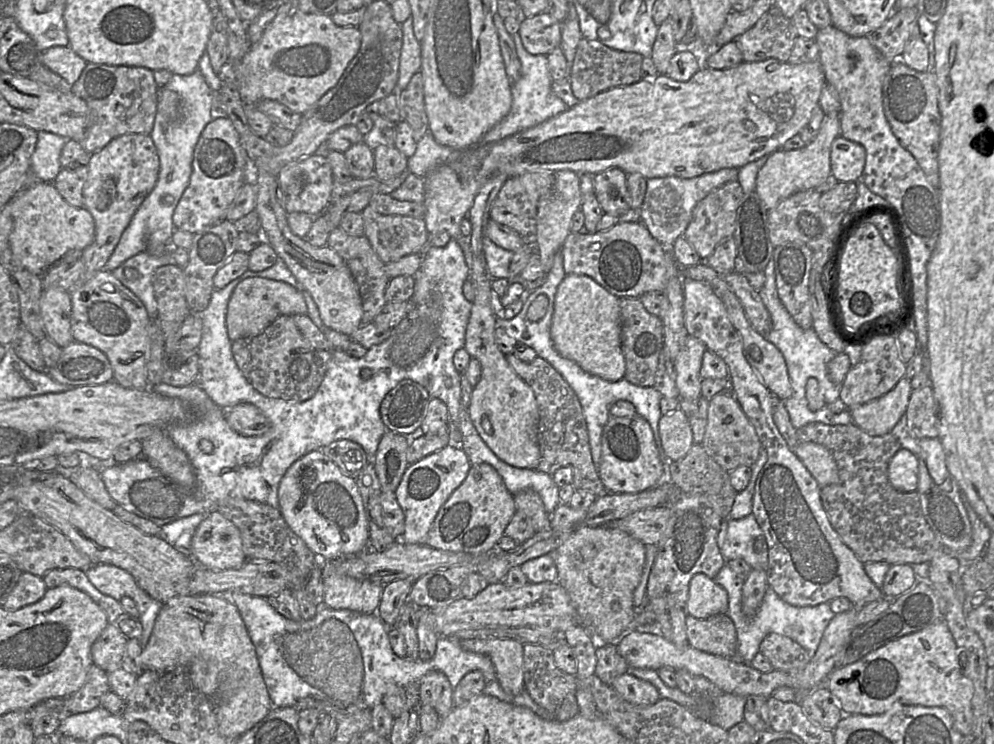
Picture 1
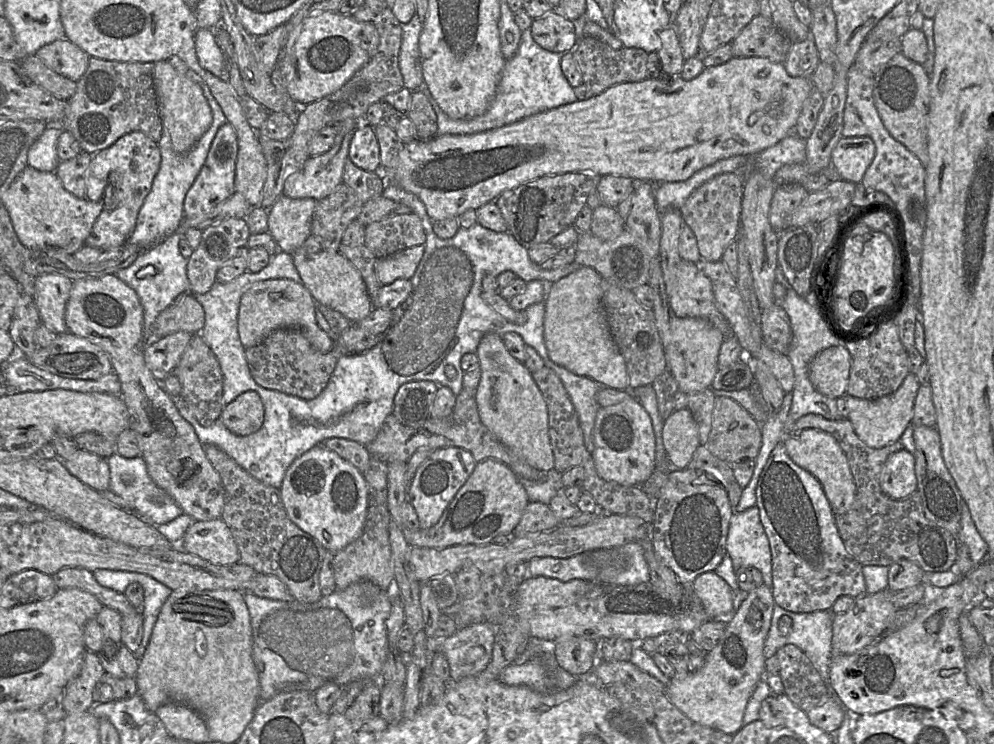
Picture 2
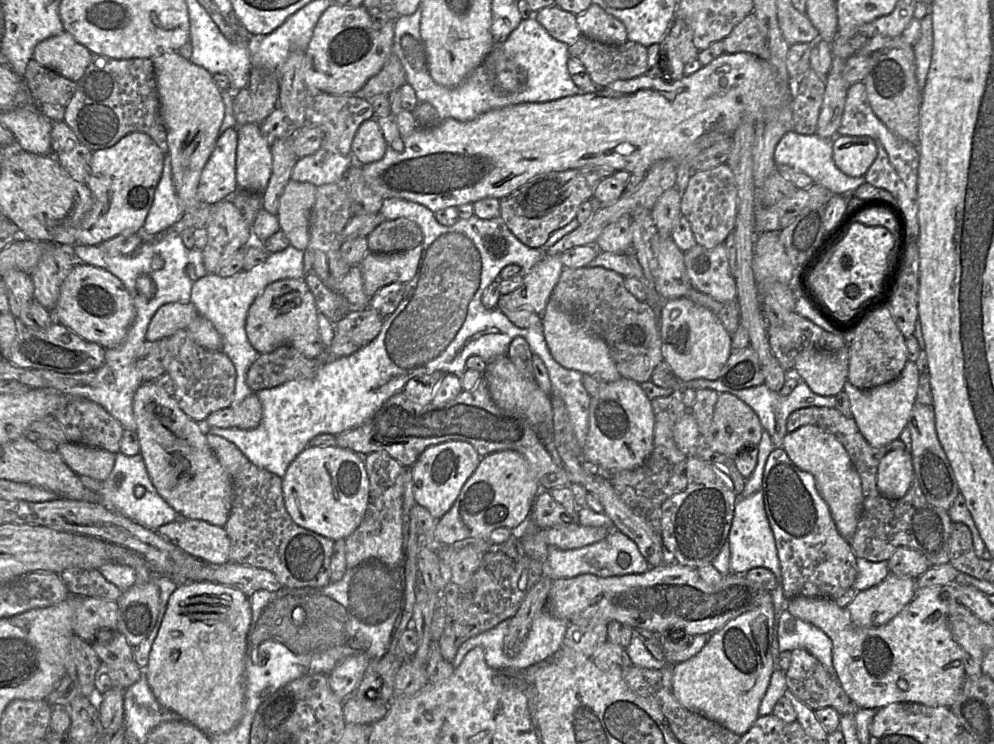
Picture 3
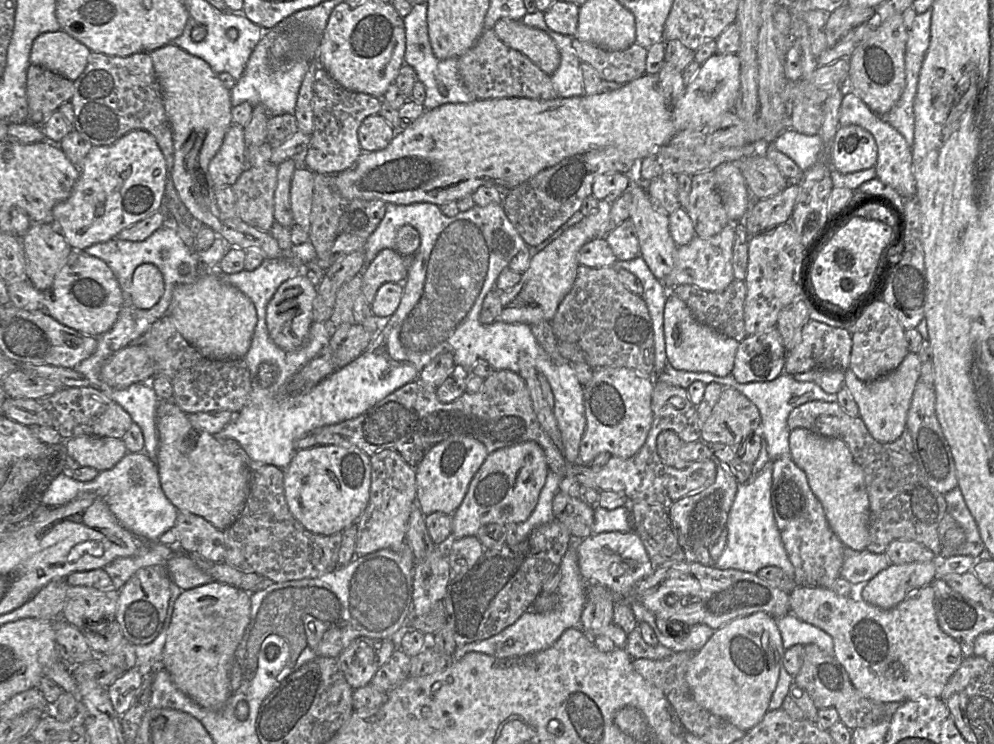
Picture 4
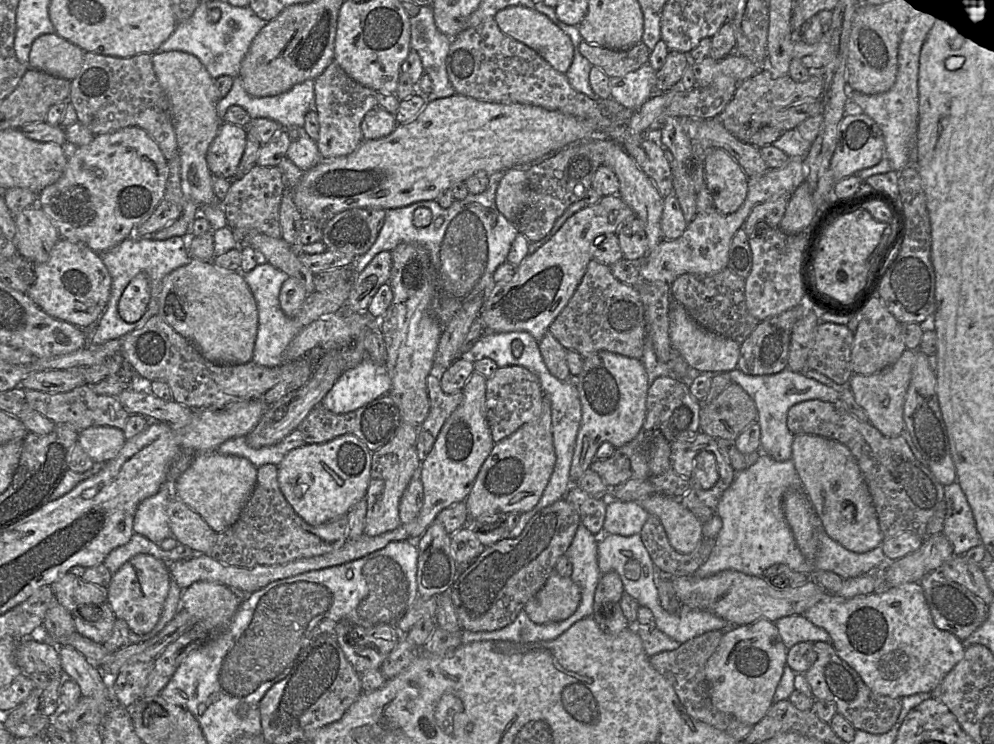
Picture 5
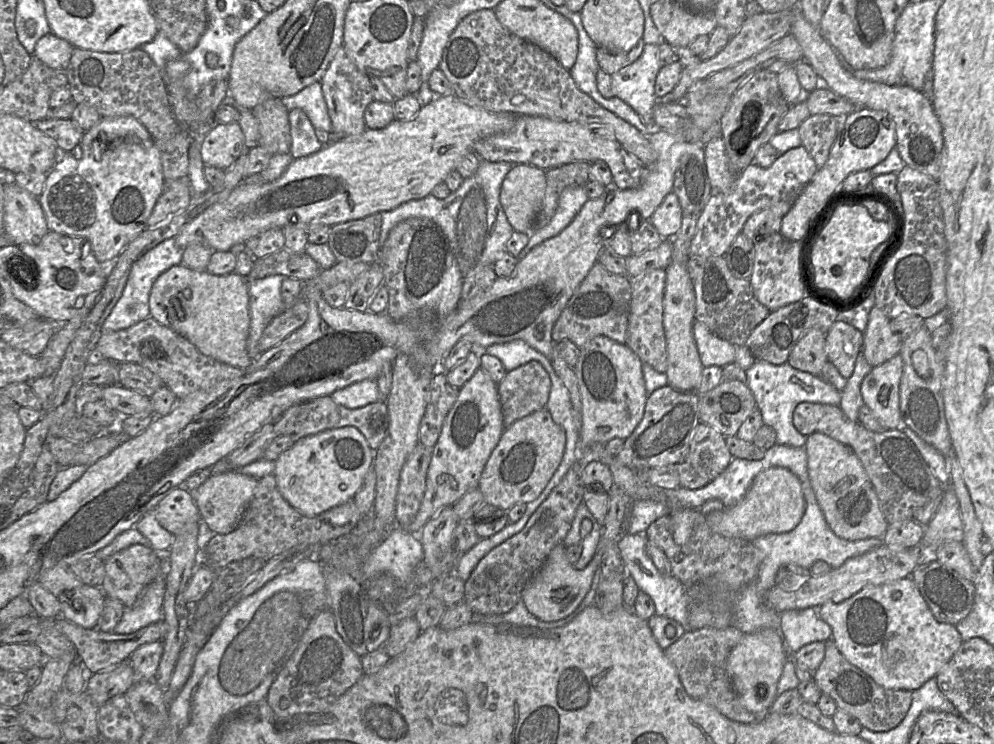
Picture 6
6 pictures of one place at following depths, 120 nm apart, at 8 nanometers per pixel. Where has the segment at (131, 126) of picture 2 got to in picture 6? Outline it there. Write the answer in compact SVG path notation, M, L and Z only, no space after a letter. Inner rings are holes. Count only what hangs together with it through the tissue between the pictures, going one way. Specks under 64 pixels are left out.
M74 48L67 74L72 100L94 107L102 118L132 116L145 126L155 141L167 141L178 131L179 123L172 111L163 73L141 48L114 53Z

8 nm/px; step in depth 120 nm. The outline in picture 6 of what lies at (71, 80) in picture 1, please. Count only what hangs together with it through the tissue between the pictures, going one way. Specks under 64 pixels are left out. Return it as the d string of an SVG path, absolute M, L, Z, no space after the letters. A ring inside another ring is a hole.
M49 33L36 44L34 57L57 70L67 70L74 47L66 40Z

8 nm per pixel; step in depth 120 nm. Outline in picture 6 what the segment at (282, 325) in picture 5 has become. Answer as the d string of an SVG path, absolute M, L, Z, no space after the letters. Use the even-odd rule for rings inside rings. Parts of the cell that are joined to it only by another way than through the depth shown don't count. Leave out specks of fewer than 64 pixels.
M272 275L249 281L250 329L247 350L254 360L260 354L259 340L268 324L288 306L283 301L281 287L283 275Z

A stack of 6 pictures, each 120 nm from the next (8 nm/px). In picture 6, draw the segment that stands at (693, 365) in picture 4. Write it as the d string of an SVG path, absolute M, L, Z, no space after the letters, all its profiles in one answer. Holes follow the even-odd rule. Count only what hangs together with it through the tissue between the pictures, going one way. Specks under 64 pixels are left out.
M694 321L692 331L703 367L725 367L735 361L734 344L713 334L700 321Z

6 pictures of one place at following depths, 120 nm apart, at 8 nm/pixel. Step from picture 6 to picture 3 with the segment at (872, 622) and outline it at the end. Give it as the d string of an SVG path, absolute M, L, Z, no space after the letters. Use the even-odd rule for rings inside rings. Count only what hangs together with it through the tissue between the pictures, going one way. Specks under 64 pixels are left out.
M951 582L944 586L918 589L911 602L900 613L888 623L874 628L855 626L849 611L839 607L835 599L831 598L796 597L788 600L786 608L793 617L816 626L831 639L834 676L860 709L881 709L898 702L950 708L966 678L963 650L953 639L948 624L950 604L958 602L958 586L955 582ZM899 679L906 681L906 690L898 688Z

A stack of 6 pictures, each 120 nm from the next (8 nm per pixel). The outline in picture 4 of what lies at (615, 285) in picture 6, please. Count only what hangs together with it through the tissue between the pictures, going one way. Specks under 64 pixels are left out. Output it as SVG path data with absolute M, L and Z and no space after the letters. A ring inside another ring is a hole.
M579 265L572 289L561 301L550 322L557 339L579 346L585 361L592 368L625 367L642 376L654 376L654 333L648 308L642 296L633 294L623 285L616 267L590 268Z

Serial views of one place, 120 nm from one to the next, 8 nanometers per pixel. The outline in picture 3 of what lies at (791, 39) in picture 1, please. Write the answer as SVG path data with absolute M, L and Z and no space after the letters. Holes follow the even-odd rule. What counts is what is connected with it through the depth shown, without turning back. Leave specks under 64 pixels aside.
M750 13L722 41L724 53L749 53L768 61L770 51L758 29L755 15Z

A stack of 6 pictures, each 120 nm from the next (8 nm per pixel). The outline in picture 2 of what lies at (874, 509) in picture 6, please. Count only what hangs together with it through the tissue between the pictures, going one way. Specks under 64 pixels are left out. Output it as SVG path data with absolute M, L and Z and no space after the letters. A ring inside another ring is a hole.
M804 429L783 439L788 456L795 464L810 472L822 485L835 515L847 512L852 506L856 485L847 458L836 439L818 429Z

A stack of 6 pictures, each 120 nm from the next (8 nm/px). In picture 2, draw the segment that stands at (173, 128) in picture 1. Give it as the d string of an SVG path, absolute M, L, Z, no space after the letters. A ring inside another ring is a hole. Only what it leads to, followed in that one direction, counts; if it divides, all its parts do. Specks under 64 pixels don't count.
M200 82L200 84L212 111L213 119L211 126L187 154L175 152L168 134L166 132L162 133L162 137L158 142L161 152L160 168L153 180L151 190L140 208L135 228L127 241L127 243L137 245L143 250L159 244L174 234L180 227L181 221L184 218L183 207L186 194L192 187L205 163L211 143L218 129L227 122L221 107L212 96L209 87L203 82Z

